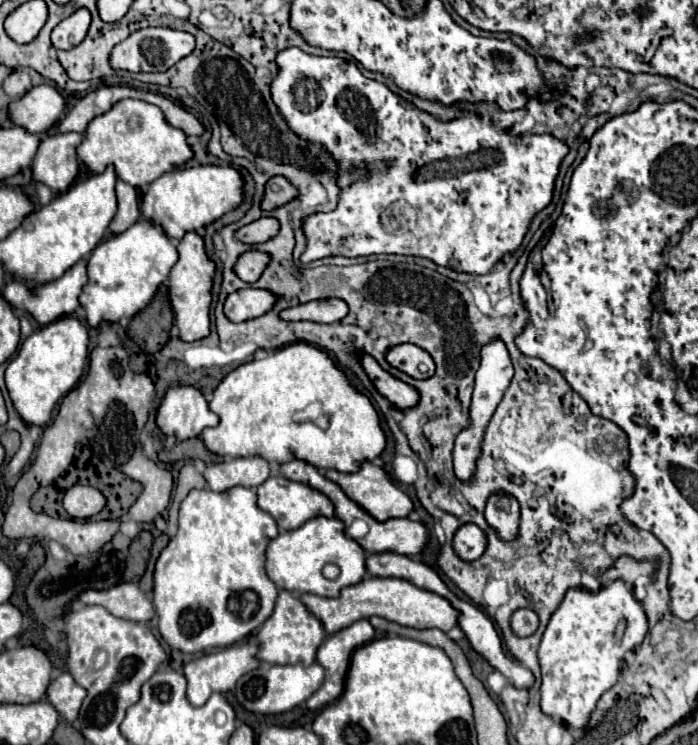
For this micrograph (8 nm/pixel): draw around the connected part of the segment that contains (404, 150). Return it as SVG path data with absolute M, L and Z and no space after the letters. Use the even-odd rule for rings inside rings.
M286 48L282 50L278 56L276 56L276 62L280 66L280 72L278 76L274 78L272 82L272 100L274 104L280 108L282 116L286 118L288 126L302 138L310 140L310 142L320 142L324 144L330 154L334 154L338 160L340 160L340 176L338 176L338 184L342 188L342 194L340 194L340 202L338 202L338 208L334 212L326 212L326 214L312 214L304 220L304 234L306 234L306 240L308 240L308 246L306 246L306 252L302 254L302 262L312 262L312 260L320 260L320 258L326 258L326 256L370 256L370 254L406 254L406 256L422 256L422 258L428 258L440 266L452 266L460 272L468 272L468 274L486 274L492 270L492 266L506 254L506 252L514 252L522 240L524 240L524 234L528 232L528 226L532 222L532 218L544 210L550 202L552 202L552 192L554 192L554 180L558 176L558 166L560 162L564 160L564 156L568 154L568 146L562 142L562 140L556 140L554 136L550 134L530 134L530 136L510 136L508 132L504 130L496 130L490 122L482 122L478 116L472 116L472 114L462 114L460 118L456 120L450 120L450 122L442 122L430 114L424 114L420 110L416 110L414 106L410 106L404 98L392 94L384 84L380 82L374 82L374 80L368 80L360 74L358 66L354 62L346 62L338 56L312 56L312 54L306 54L302 52L300 48ZM298 84L304 84L304 110L298 106L296 102L296 90ZM354 162L368 162L370 164L370 178L366 182L356 182L356 178L352 176L352 164ZM398 200L404 200L408 202L410 208L414 208L414 214L416 214L416 220L414 224L400 224L400 226L388 226L388 224L382 224L382 214L384 210L388 210L394 202Z

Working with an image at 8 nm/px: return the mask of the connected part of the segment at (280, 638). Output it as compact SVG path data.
M280 590L272 616L258 630L258 642L260 642L258 658L270 664L298 664L300 662L308 666L316 660L316 648L322 644L324 638L326 638L324 624L304 606L304 602L296 594L288 590Z

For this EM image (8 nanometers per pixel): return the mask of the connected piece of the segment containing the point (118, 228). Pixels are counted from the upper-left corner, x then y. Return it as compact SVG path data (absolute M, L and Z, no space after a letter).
M118 180L116 196L118 196L118 212L110 224L110 230L114 234L120 234L126 232L140 218L140 192L138 188Z

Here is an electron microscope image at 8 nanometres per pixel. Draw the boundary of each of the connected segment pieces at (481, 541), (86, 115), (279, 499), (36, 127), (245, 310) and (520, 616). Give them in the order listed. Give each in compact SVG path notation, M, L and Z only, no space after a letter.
M476 524L460 526L454 536L454 550L466 562L480 558L484 554L486 546L488 546L488 538L484 536L484 532L480 528L476 528Z
M88 92L74 108L68 110L64 120L58 124L58 132L86 132L86 126L98 116L94 106L94 92Z
M270 476L264 484L258 486L258 506L264 512L268 512L282 530L296 530L314 516L326 516L326 518L334 516L334 504L328 500L328 496L316 492L314 488L308 488L306 484L288 480L284 476Z
M42 84L26 92L24 98L12 102L8 110L16 126L40 134L42 130L54 126L64 116L66 102L58 92L58 88L50 84Z
M244 288L226 298L224 314L232 322L244 322L250 318L264 316L268 310L272 310L272 304L276 304L276 296L272 296L272 292Z
M520 608L512 614L512 622L510 622L512 630L518 634L518 636L530 636L536 632L538 628L538 616L534 610L530 608Z

